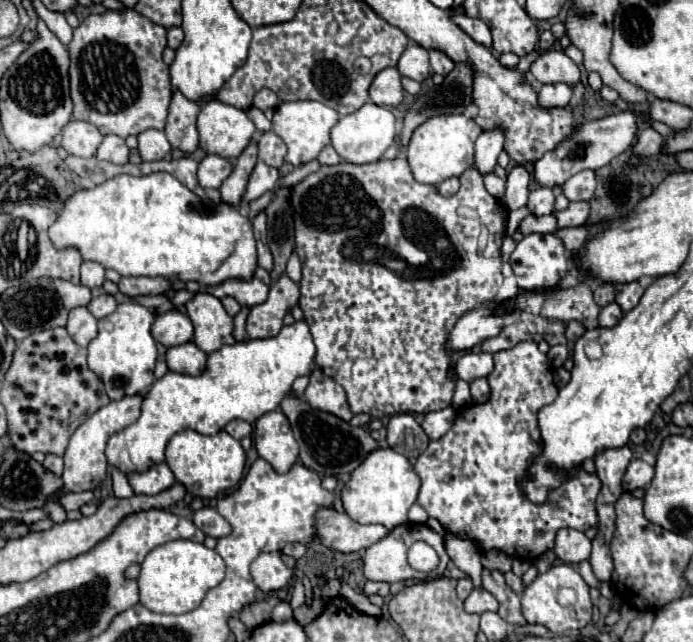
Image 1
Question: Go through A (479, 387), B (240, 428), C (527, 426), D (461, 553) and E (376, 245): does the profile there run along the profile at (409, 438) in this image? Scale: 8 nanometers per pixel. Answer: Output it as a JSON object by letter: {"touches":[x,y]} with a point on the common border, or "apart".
{"A":"apart","B":"apart","C":{"touches":[424,450]},"D":"apart","E":{"touches":[399,413]}}

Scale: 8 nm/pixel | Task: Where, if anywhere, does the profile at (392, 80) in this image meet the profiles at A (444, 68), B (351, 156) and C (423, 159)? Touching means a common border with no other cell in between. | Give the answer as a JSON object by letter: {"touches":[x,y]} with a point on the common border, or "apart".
{"A":"apart","B":{"touches":[381,105]},"C":"apart"}

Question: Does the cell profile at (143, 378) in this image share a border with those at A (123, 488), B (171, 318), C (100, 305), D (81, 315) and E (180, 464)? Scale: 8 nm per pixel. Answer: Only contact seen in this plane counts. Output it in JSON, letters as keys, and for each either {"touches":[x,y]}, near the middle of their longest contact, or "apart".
{"A":"apart","B":{"touches":[150,330]},"C":{"touches":[109,313]},"D":{"touches":[96,334]},"E":"apart"}

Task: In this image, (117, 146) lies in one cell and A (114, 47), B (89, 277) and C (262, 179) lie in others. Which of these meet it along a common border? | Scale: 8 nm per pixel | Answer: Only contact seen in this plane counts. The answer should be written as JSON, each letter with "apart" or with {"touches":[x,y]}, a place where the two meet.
{"A":{"touches":[116,135]},"B":"apart","C":"apart"}

